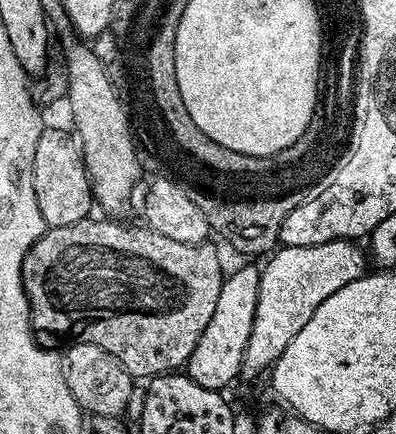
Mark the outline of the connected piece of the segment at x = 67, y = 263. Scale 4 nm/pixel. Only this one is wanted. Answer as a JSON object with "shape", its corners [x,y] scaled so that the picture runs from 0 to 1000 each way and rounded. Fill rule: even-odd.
{"shape":[[[225,505],[177,514],[177,523],[114,525],[111,537],[76,569],[56,606],[56,643],[61,645],[61,677],[71,682],[71,714],[81,728],[81,753],[93,770],[114,767],[121,776],[164,776],[164,788],[184,795],[227,790],[237,800],[258,800],[321,855],[336,873],[381,873],[409,869],[472,843],[490,800],[500,800],[500,781],[510,781],[510,763],[540,728],[540,707],[551,707],[551,675],[561,671],[561,652],[571,636],[568,622],[556,622],[556,592],[535,560],[480,565],[447,560],[439,551],[419,551],[419,541],[399,541],[386,528],[356,523],[341,528],[333,518],[301,518],[301,507],[263,505],[240,509]]]}

